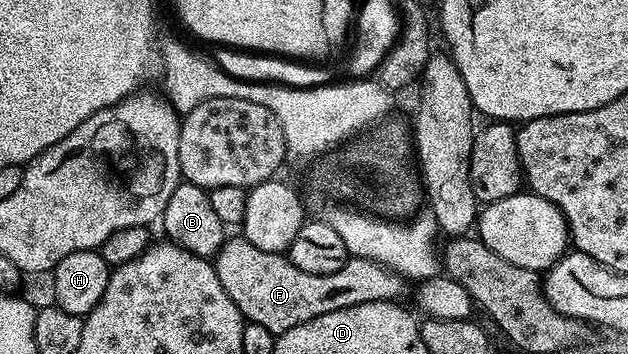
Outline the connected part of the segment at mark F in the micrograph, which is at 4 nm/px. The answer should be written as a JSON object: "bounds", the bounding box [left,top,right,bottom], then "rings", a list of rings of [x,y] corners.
{"bounds":[215,236,403,335],"rings":[[[230,236],[215,258],[219,283],[231,295],[231,303],[239,307],[248,323],[259,323],[275,335],[286,333],[299,323],[307,323],[327,311],[355,307],[359,303],[397,301],[403,278],[400,273],[366,257],[350,256],[339,271],[331,275],[307,275],[289,262],[288,256],[259,251],[245,236]]]}

